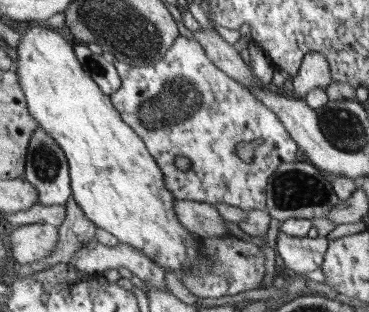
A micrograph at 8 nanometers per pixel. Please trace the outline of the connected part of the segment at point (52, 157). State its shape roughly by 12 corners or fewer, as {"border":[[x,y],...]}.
{"border":[[45,130],[29,142],[23,180],[41,206],[69,200],[67,158]]}

